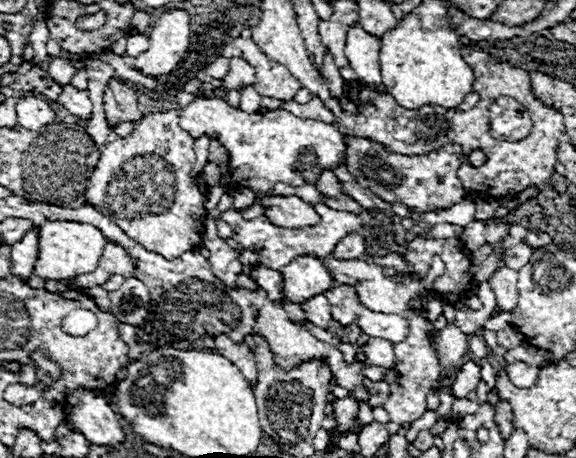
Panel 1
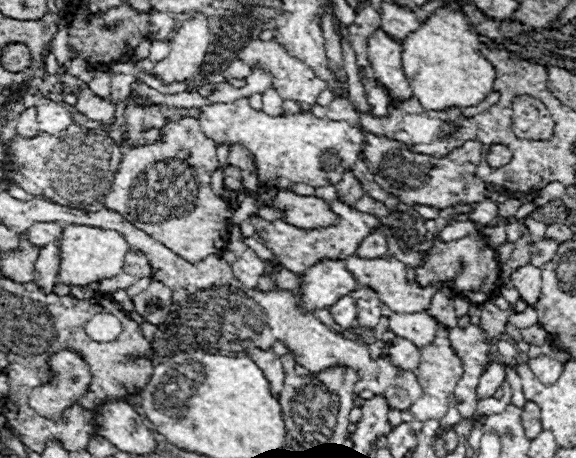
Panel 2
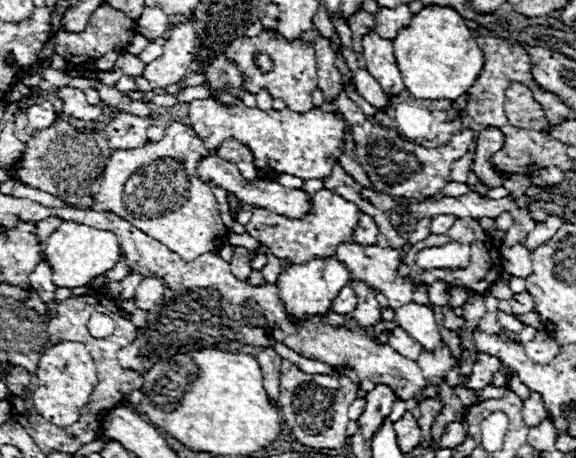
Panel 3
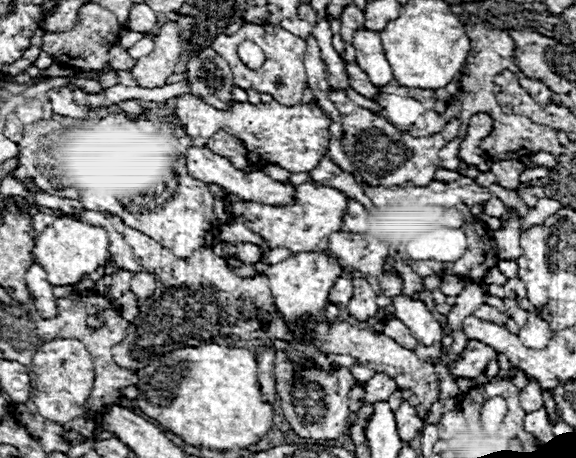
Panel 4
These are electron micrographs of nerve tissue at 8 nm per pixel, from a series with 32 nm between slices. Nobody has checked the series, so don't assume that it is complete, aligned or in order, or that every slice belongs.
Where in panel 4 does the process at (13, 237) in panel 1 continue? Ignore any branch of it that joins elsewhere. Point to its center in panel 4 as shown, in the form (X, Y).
(42, 221)

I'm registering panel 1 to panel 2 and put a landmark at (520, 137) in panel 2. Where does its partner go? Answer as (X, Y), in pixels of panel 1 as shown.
(498, 139)

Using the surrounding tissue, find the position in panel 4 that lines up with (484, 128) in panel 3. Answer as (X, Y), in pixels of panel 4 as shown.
(474, 115)

